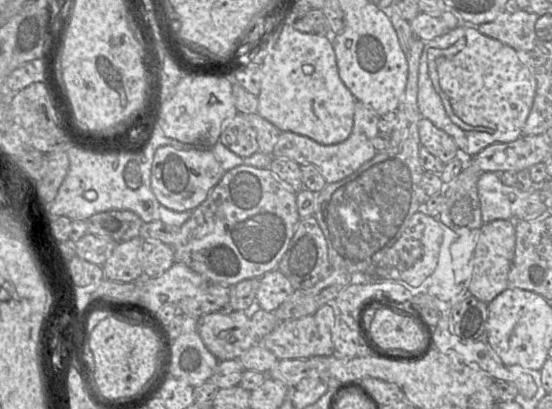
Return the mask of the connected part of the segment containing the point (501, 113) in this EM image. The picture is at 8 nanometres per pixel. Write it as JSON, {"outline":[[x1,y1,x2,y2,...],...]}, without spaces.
{"outline":[[461,24,425,42,419,67,418,108,422,118,452,137,462,156,473,158,489,145,512,142,523,135,536,87,535,77,512,47,480,33,473,25]]}

